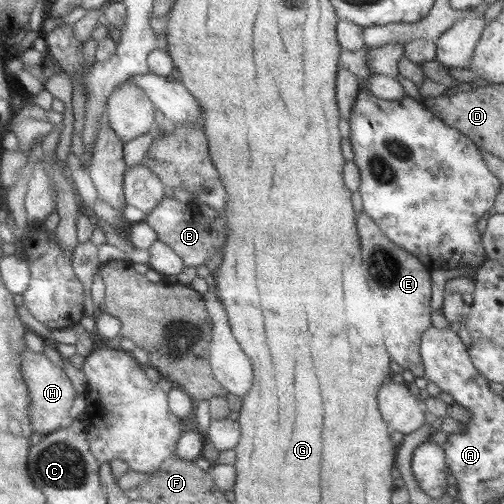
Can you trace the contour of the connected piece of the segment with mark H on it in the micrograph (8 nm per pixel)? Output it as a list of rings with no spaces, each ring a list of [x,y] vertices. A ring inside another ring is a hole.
[[[28,347],[22,352],[21,360],[21,374],[30,392],[30,419],[33,430],[44,436],[66,426],[70,422],[73,398],[77,395],[67,371],[53,364],[45,354]]]

